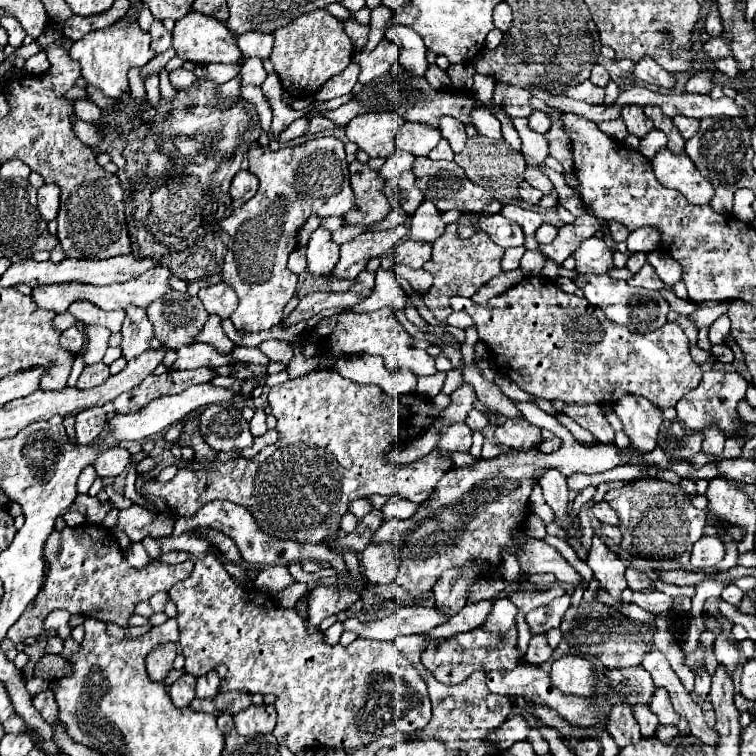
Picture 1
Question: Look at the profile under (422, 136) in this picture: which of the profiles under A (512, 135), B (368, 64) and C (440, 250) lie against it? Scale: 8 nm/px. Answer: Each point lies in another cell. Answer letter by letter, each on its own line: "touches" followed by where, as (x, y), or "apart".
A: apart
B: apart
C: apart

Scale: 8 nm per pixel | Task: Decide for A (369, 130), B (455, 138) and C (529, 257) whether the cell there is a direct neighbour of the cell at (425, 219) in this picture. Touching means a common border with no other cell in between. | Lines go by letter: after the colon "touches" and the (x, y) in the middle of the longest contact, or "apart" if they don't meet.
A: apart
B: apart
C: apart

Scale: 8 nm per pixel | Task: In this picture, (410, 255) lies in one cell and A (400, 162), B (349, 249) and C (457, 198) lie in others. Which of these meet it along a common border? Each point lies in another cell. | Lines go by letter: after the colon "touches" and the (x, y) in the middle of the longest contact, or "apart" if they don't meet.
A: apart
B: touches (399, 242)
C: apart

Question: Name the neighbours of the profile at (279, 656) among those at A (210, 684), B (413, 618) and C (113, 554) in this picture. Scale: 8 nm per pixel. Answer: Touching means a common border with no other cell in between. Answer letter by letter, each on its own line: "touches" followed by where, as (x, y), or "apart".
A: touches (205, 673)
B: touches (375, 639)
C: touches (184, 579)

